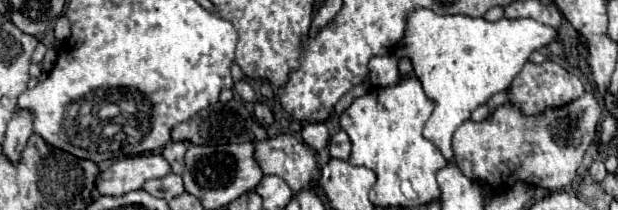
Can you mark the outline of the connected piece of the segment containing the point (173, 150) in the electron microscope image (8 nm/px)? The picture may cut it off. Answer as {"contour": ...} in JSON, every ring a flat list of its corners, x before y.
{"contour":[[170,143,162,149,162,157,172,165,172,173,182,173,182,157,186,153,184,143]]}

